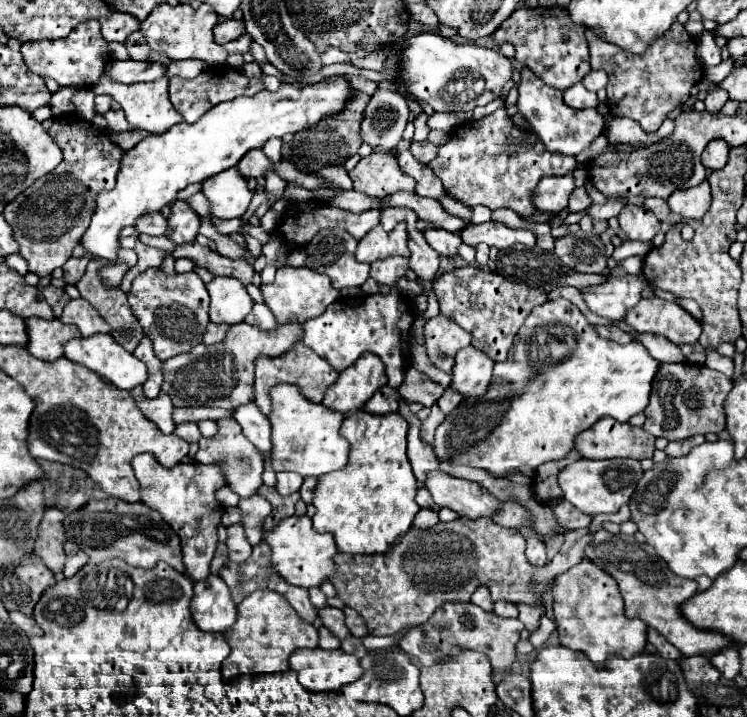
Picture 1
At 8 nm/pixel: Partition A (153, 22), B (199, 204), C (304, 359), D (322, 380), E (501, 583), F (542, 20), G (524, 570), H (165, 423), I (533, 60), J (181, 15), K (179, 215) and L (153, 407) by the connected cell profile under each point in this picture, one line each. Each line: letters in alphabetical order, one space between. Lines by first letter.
A J
B
C D
E G
F I
H L
K

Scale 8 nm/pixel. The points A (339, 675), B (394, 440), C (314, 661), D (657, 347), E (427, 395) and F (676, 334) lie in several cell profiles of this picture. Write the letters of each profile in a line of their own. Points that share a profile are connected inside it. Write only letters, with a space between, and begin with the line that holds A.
A C
B
D
E
F

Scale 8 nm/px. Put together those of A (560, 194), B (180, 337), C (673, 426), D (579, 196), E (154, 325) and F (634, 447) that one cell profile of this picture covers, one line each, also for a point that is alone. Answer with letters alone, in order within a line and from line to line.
A
B E
C
D
F

